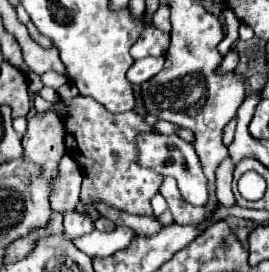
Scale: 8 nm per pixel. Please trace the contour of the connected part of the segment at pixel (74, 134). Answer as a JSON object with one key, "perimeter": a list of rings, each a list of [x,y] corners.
{"perimeter":[[[71,98],[65,100],[69,106],[69,116],[65,118],[67,130],[67,152],[75,158],[75,162],[83,170],[83,186],[81,198],[91,204],[93,200],[103,200],[123,212],[153,216],[149,200],[157,194],[163,176],[153,170],[145,170],[135,162],[135,136],[139,132],[151,132],[153,128],[143,122],[143,116],[137,112],[111,114],[93,98]]]}

